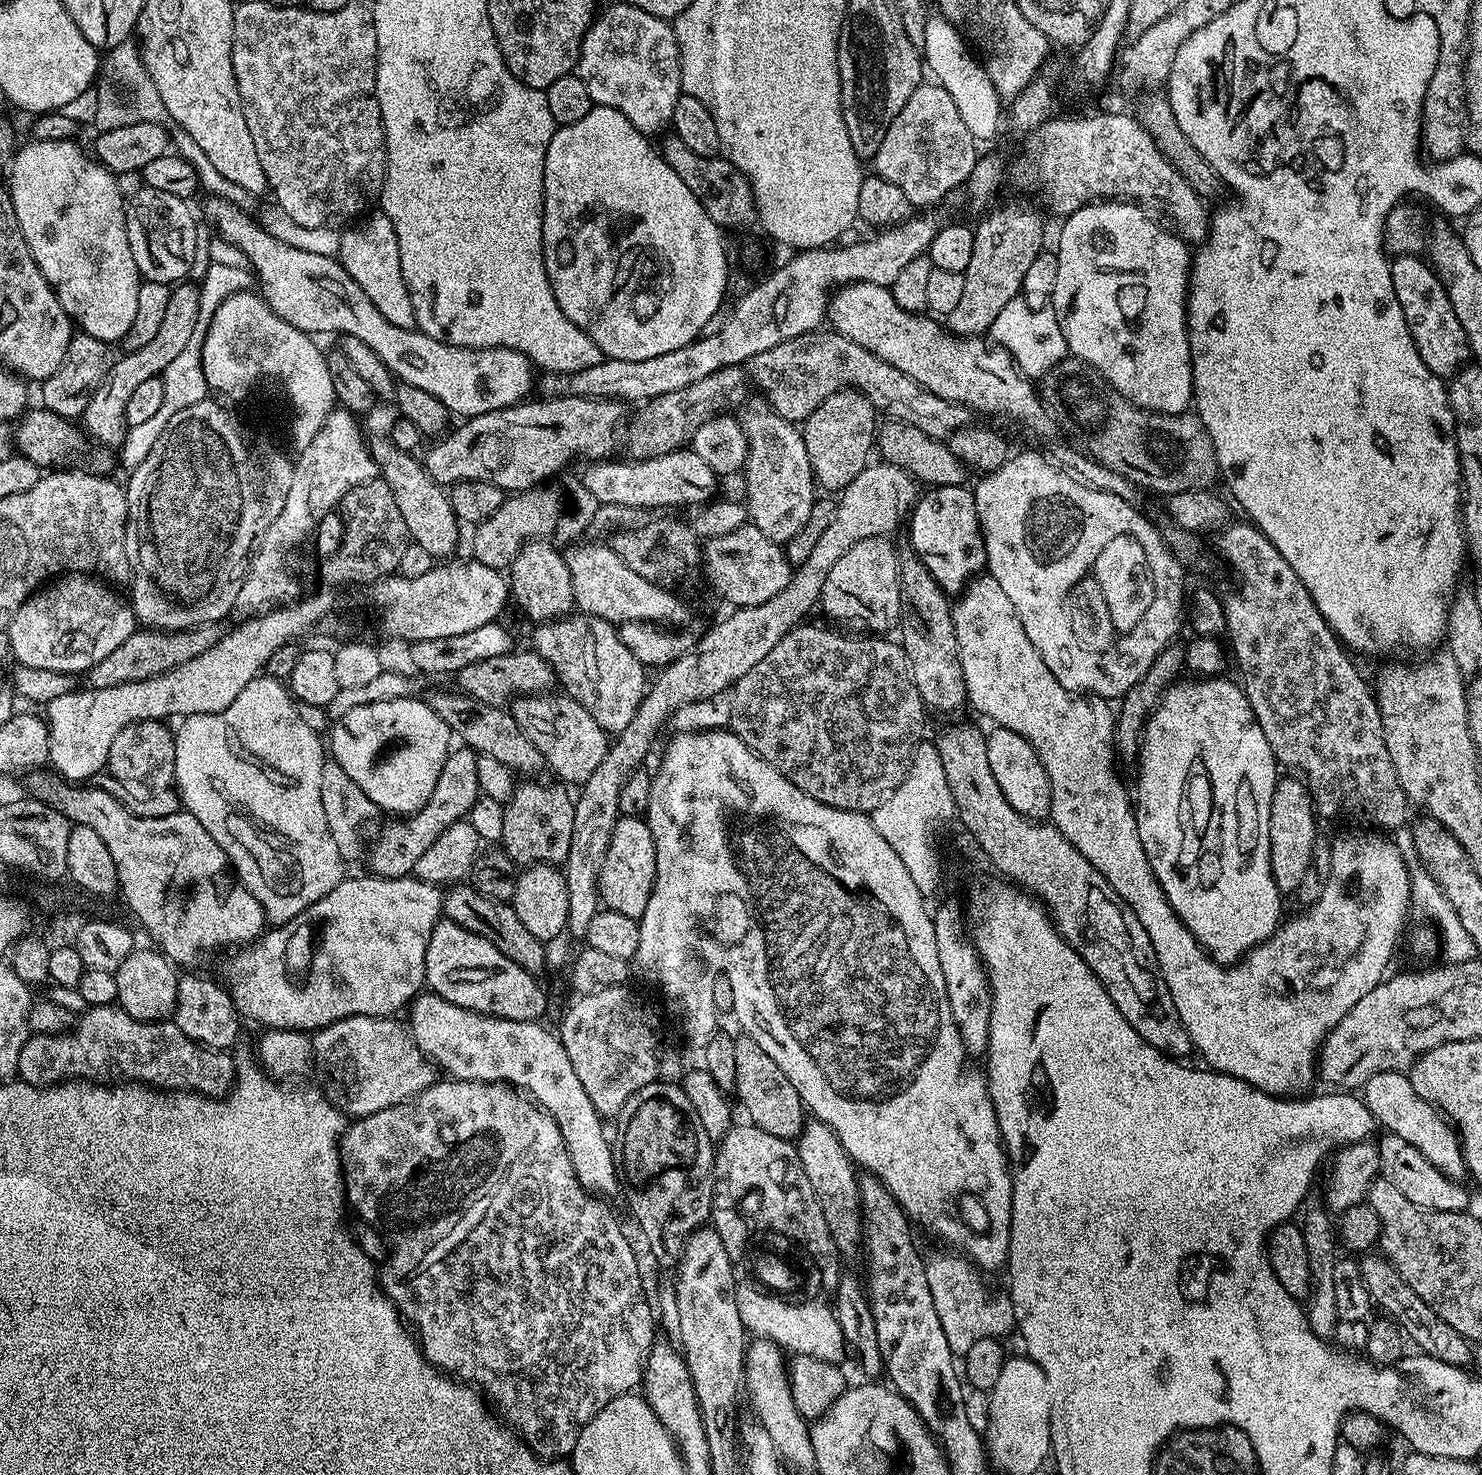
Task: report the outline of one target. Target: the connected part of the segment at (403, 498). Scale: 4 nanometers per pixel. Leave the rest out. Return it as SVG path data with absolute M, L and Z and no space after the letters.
M388 438L371 441L370 451L379 475L390 486L394 502L398 502L398 510L402 510L409 537L422 546L422 550L430 550L433 558L451 557L448 555L455 550L462 528L448 501L448 492L430 478L423 463L413 453L396 448Z

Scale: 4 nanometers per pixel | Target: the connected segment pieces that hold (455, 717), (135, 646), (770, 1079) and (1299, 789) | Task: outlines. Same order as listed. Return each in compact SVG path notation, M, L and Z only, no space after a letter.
M436 692L432 697L427 697L427 704L446 722L453 737L463 747L472 749L480 756L489 756L496 762L502 762L513 773L521 772L524 778L536 778L540 771L545 771L544 755L530 742L530 738L518 726L511 711L504 708L486 706L486 702L478 702L474 698L452 692Z
M206 624L202 628L188 628L184 632L162 632L159 630L137 630L132 632L122 646L117 646L111 654L106 654L102 662L89 668L86 673L87 687L109 688L126 682L142 682L146 678L160 676L172 668L190 662L190 658L198 658L198 654L206 654L210 646L220 641L222 628L220 624Z
M747 1034L735 1037L734 1055L737 1062L734 1094L740 1098L748 1114L747 1119L756 1128L775 1137L791 1141L797 1139L806 1123L806 1109L786 1074L775 1065L774 1058Z
M1288 774L1277 779L1270 802L1270 870L1274 874L1276 889L1282 894L1294 894L1310 870L1312 855L1318 843L1316 820L1318 813L1312 802L1312 794L1303 779Z

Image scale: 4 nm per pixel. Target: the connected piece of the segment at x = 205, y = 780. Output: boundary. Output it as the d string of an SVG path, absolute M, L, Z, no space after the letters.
M261 674L238 694L226 706L226 710L215 712L214 714L198 714L197 716L185 716L179 721L180 729L175 729L176 749L174 750L174 788L179 793L181 805L186 806L186 811L194 814L202 826L206 826L206 834L222 846L222 850L228 856L228 862L232 866L232 871L236 874L236 879L246 886L258 898L258 902L264 908L264 919L269 925L279 926L289 924L295 916L302 914L314 902L318 902L334 886L338 886L340 880L345 879L346 861L338 854L338 846L334 846L334 838L330 838L330 826L326 826L326 810L322 810L322 766L326 759L326 744L322 741L321 733L315 732L306 726L301 716L302 708L295 696L292 695L287 683L283 679L276 679L267 674Z

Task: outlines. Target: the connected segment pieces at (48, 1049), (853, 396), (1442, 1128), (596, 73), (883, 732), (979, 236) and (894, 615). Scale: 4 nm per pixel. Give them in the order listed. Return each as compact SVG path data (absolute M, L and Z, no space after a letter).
M107 1004L106 1006L98 1006L97 1008L88 1008L83 1015L77 1019L75 1028L70 1032L64 1032L60 1036L38 1036L29 1035L26 1046L22 1048L22 1054L18 1056L18 1076L25 1084L35 1084L37 1086L55 1086L61 1082L71 1082L74 1080L83 1080L85 1082L135 1082L145 1086L151 1086L157 1090L171 1090L173 1092L199 1092L202 1096L210 1096L213 1098L223 1098L232 1091L236 1082L237 1061L232 1061L228 1057L229 1053L224 1050L213 1050L204 1048L200 1044L195 1044L190 1038L186 1038L186 1034L182 1034L182 1030L174 1022L153 1022L150 1020L135 1020L130 1018L130 1014L126 1014L124 1009L119 1006Z
M843 388L841 392L830 394L830 398L826 398L826 402L822 402L818 410L814 410L814 414L810 414L802 421L802 435L806 442L806 454L810 458L812 479L823 491L825 488L833 494L843 492L844 488L850 486L850 482L854 482L854 478L858 478L858 474L862 474L862 470L868 467L868 455L871 452L873 454L874 441L877 439L876 416L878 417L878 409L872 405L870 398L866 398L866 394L857 392L854 388Z
M1379 1072L1365 1082L1362 1099L1381 1129L1393 1132L1401 1145L1420 1151L1442 1174L1452 1181L1463 1181L1466 1176L1464 1152L1455 1127L1430 1102L1414 1094L1414 1086L1402 1072Z
M627 2L610 5L580 39L575 71L586 82L593 105L618 110L646 138L659 137L671 125L674 102L678 102L682 89L676 30L669 21Z
M808 622L801 623L787 632L782 642L778 642L778 646L774 646L774 650L770 650L770 654L766 654L766 658L762 658L762 662L754 666L754 670L746 670L746 674L742 674L742 678L736 681L731 689L732 704L729 703L726 709L729 712L727 727L732 733L742 742L746 742L751 752L762 757L770 766L774 766L774 770L790 778L790 782L794 782L798 790L802 790L810 798L826 806L870 814L878 806L882 806L882 802L886 802L886 798L890 798L890 794L894 794L894 790L898 790L898 786L906 778L912 765L912 756L922 742L923 736L920 735L924 732L926 709L918 694L918 686L914 686L914 674L910 670L910 662L906 658L903 647L895 639L892 639L893 641L884 640L888 638L864 639L868 640L838 636L834 632L823 632L820 628L811 628Z
M1004 204L997 212L992 212L980 225L974 228L974 254L970 257L970 266L964 271L962 282L962 298L954 310L946 317L947 331L957 338L980 338L991 329L994 318L1006 307L1006 302L1020 296L1022 278L1026 278L1026 270L1034 263L1034 258L1045 247L1044 220L1038 213L1032 212L1028 204Z
M871 536L846 550L830 574L826 574L826 586L822 586L819 607L832 620L840 624L853 624L856 628L865 628L868 634L884 634L887 628L895 629L900 619L900 566L898 552L892 549L891 539L883 536Z

